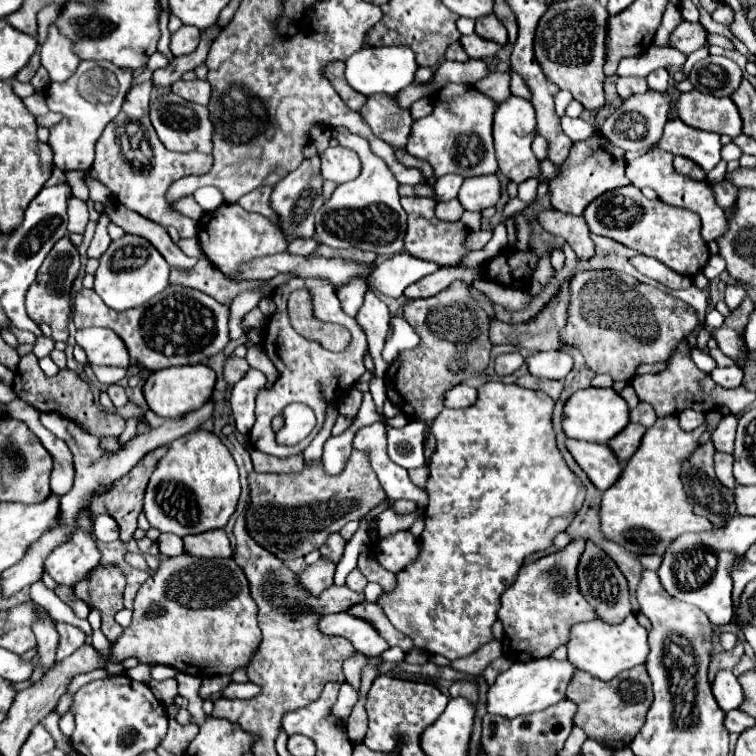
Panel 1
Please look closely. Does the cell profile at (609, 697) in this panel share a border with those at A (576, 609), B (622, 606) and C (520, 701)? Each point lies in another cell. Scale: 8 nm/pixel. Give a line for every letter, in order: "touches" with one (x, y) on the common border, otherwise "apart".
A: apart
B: apart
C: touches (569, 683)

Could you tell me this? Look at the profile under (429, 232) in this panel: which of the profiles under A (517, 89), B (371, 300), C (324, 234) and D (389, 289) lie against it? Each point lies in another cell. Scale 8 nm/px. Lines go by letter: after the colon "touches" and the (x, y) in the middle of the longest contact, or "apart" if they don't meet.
A: apart
B: apart
C: touches (406, 221)
D: touches (422, 259)

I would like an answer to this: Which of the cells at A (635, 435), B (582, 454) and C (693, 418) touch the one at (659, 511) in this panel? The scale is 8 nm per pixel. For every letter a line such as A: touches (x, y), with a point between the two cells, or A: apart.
A: touches (637, 447)
B: touches (615, 481)
C: touches (685, 429)

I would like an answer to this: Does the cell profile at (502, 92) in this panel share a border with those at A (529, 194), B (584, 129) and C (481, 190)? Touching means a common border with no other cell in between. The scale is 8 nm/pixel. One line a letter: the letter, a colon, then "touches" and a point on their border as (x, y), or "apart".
A: apart
B: apart
C: apart

